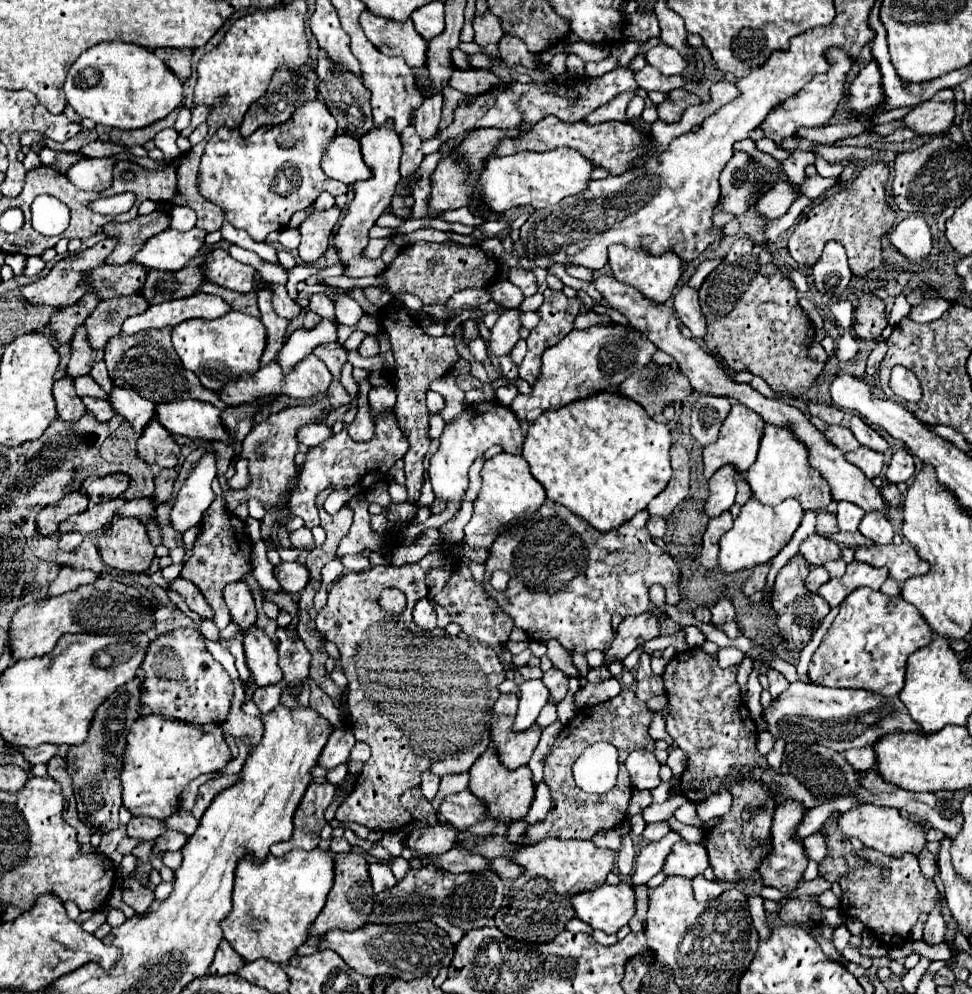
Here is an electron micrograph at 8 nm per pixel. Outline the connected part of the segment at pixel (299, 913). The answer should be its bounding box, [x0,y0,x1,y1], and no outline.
[221,848,335,964]

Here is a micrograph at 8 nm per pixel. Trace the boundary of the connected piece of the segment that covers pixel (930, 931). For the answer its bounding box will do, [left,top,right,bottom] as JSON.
[923,902,945,944]

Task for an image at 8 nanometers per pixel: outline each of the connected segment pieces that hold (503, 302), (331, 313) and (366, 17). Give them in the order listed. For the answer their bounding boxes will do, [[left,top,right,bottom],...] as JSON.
[[489,282,524,309],[309,294,335,320],[361,10,427,78]]

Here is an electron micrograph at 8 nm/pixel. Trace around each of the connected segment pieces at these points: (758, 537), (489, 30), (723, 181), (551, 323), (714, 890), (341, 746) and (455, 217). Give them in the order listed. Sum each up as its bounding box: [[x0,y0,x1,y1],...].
[[719,496,805,572],[473,12,503,62],[719,154,763,216],[519,288,581,384],[693,876,723,902],[319,728,355,770],[437,208,485,228]]

